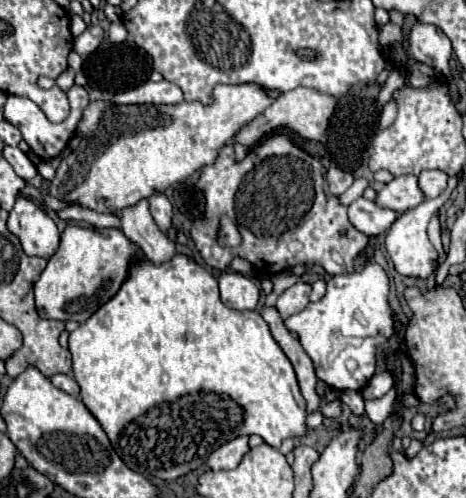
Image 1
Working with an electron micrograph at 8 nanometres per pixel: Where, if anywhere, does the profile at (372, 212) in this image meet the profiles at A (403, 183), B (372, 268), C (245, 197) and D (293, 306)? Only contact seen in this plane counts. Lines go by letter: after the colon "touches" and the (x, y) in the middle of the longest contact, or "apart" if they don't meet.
A: touches (385, 207)
B: apart
C: touches (355, 227)
D: apart

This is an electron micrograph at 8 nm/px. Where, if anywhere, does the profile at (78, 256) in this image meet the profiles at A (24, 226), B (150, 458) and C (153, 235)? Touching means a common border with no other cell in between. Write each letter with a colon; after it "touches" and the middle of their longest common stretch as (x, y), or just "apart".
A: touches (57, 247)
B: touches (115, 293)
C: touches (133, 242)

